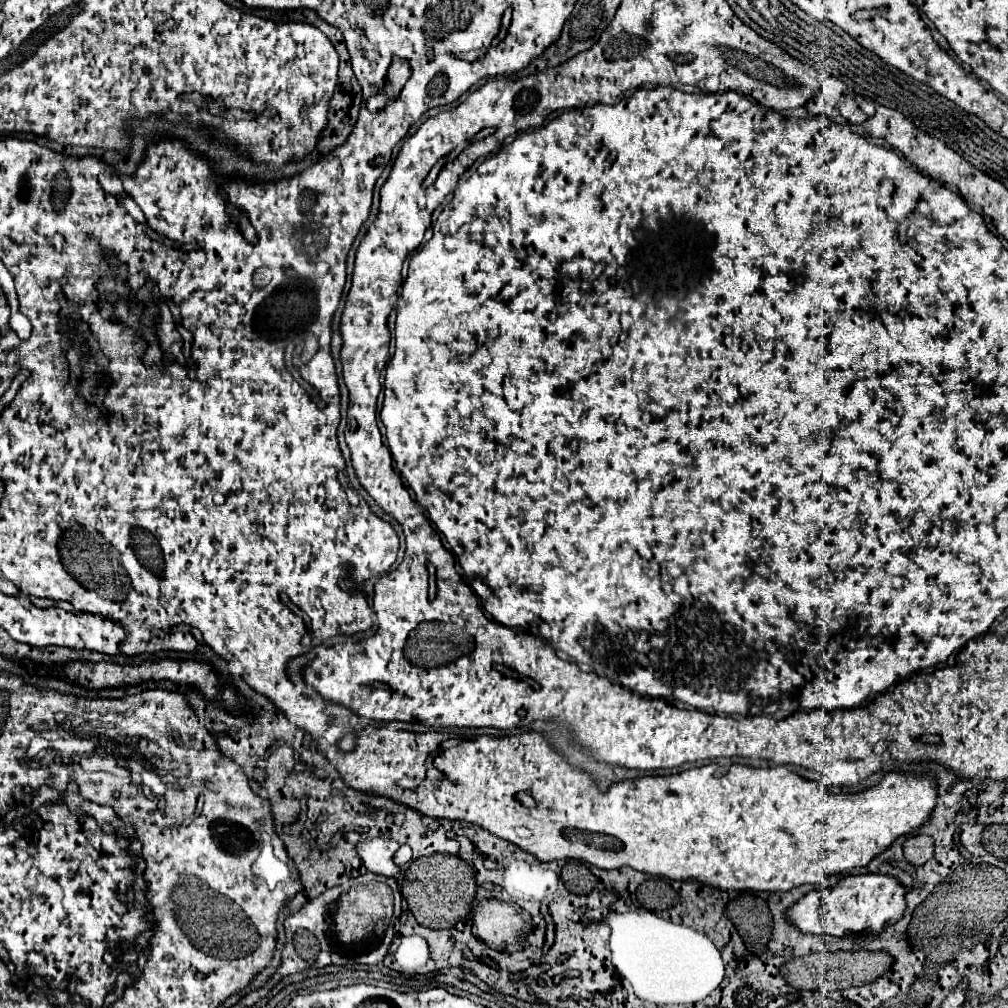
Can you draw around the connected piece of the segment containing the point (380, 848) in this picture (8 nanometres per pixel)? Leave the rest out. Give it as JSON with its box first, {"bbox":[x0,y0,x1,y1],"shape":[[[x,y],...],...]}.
{"bbox":[358,838,400,876],"shape":[[[374,838],[374,840],[364,840],[358,844],[358,854],[366,866],[368,872],[382,874],[382,876],[396,876],[400,872],[400,866],[392,862],[394,852],[398,850],[398,842],[394,840],[384,840],[384,838]]]}

